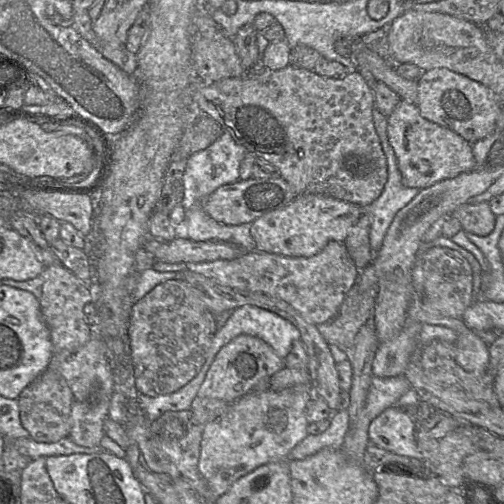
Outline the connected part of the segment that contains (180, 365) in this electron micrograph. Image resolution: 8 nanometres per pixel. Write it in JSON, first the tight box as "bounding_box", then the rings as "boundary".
{"bounding_box":[129,279,219,397],"boundary":[[[173,279],[155,286],[132,305],[129,317],[135,390],[142,395],[156,397],[185,386],[201,370],[219,327],[216,317],[200,298],[200,292],[187,281]]]}

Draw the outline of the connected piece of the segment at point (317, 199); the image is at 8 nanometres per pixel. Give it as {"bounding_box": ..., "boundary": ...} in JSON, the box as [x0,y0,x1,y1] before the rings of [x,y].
{"bounding_box":[251,195,363,257],"boundary":[[[298,195],[286,206],[258,218],[251,224],[251,236],[256,243],[255,251],[286,257],[312,257],[331,241],[345,242],[363,213],[363,207],[332,197]]]}

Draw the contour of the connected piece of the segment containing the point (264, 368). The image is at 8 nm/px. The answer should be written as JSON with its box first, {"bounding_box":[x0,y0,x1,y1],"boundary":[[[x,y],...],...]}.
{"bounding_box":[197,335,285,402],"boundary":[[[239,335],[224,345],[210,366],[197,396],[234,402],[251,392],[264,378],[271,377],[285,366],[285,360],[263,340],[250,336]]]}

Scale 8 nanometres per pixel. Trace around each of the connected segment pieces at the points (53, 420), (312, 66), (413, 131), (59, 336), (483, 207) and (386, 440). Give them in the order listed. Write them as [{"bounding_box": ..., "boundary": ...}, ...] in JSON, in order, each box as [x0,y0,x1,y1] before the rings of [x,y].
[{"bounding_box":[17,368,73,443],"boundary":[[[47,368],[23,389],[17,400],[21,425],[34,441],[53,443],[68,436],[73,394],[63,376],[56,369]]]},{"bounding_box":[290,44,349,78],"boundary":[[[303,44],[291,49],[290,64],[327,78],[342,78],[349,73],[341,63],[328,60],[315,49]]]},{"bounding_box":[387,100,476,190],"boundary":[[[406,100],[399,102],[391,115],[387,117],[387,135],[397,158],[402,184],[406,187],[422,190],[444,179],[468,172],[476,165],[472,144],[454,131],[425,119],[415,103]]]},{"bounding_box":[39,264,94,355],"boundary":[[[62,264],[45,266],[42,295],[39,299],[41,313],[49,328],[52,343],[52,355],[57,352],[75,352],[82,347],[93,334],[94,329],[85,322],[83,307],[92,302],[91,292],[70,270]]]},{"bounding_box":[452,202,497,236],"boundary":[[[489,202],[463,204],[455,210],[452,216],[460,221],[466,233],[479,236],[489,235],[495,228],[497,218]]]},{"bounding_box":[369,407,422,459],"boundary":[[[401,407],[386,408],[369,426],[369,442],[398,455],[422,459],[417,445],[417,424]]]}]

